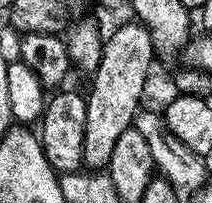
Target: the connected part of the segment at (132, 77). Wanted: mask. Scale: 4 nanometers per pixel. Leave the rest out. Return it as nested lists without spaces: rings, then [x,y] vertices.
[[[137,21],[122,23],[114,32],[105,36],[100,65],[92,72],[94,79],[86,95],[86,120],[84,121],[84,153],[82,162],[90,169],[110,166],[112,149],[116,140],[128,128],[135,126],[135,119],[143,104],[144,81],[149,67],[156,62],[156,52],[148,29]]]

